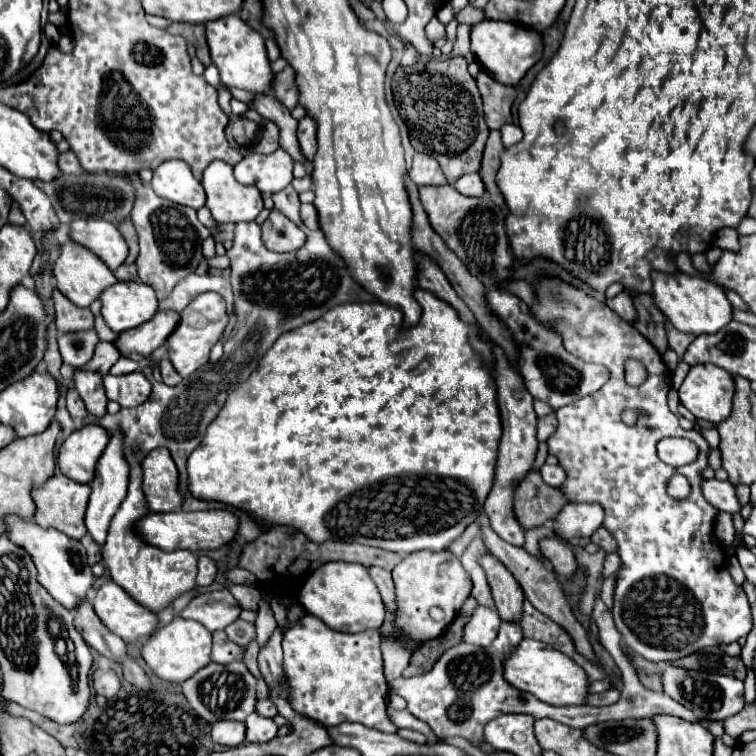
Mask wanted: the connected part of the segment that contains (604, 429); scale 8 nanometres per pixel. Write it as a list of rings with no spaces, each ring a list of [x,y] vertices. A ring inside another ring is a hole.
[[[559,279],[541,281],[537,287],[537,303],[531,307],[533,315],[539,321],[557,329],[565,341],[565,349],[575,357],[581,357],[589,363],[601,363],[609,369],[609,381],[597,391],[591,393],[571,405],[557,409],[557,431],[549,437],[549,455],[559,459],[559,465],[567,471],[567,481],[561,487],[569,501],[585,501],[599,503],[605,509],[603,527],[613,533],[619,545],[619,557],[623,561],[617,573],[615,587],[615,605],[613,619],[617,629],[623,635],[627,647],[631,647],[637,655],[653,663],[671,663],[683,659],[703,647],[713,645],[729,645],[739,637],[747,637],[751,631],[751,607],[747,603],[745,591],[737,587],[727,571],[727,557],[719,549],[717,539],[713,535],[713,523],[717,517],[717,509],[701,497],[701,469],[707,467],[709,445],[697,431],[685,431],[679,427],[677,417],[667,407],[667,393],[671,389],[671,373],[665,367],[661,355],[637,333],[635,327],[619,319],[613,311],[601,311],[605,305],[585,295],[581,289],[569,287]],[[627,359],[637,359],[645,365],[649,377],[639,387],[629,387],[623,377],[623,367]],[[625,409],[643,409],[647,417],[639,417],[639,421],[627,427],[621,421],[621,413]],[[663,437],[685,437],[693,441],[699,449],[699,455],[693,463],[683,467],[671,467],[657,457],[655,445]],[[675,473],[687,473],[691,479],[691,493],[685,499],[673,499],[667,493],[667,481]]]

